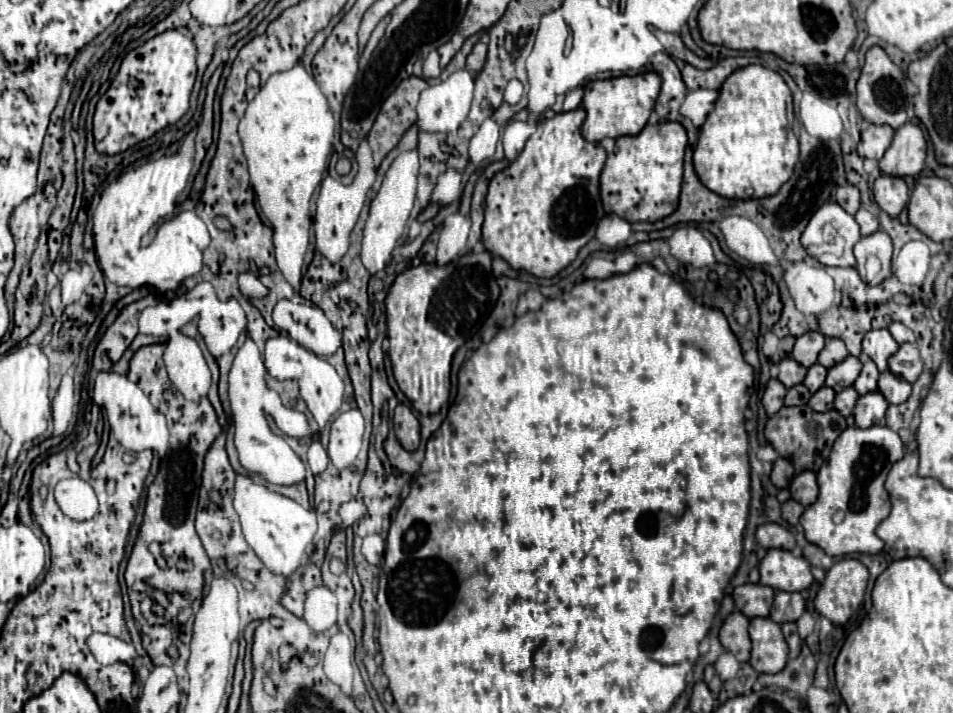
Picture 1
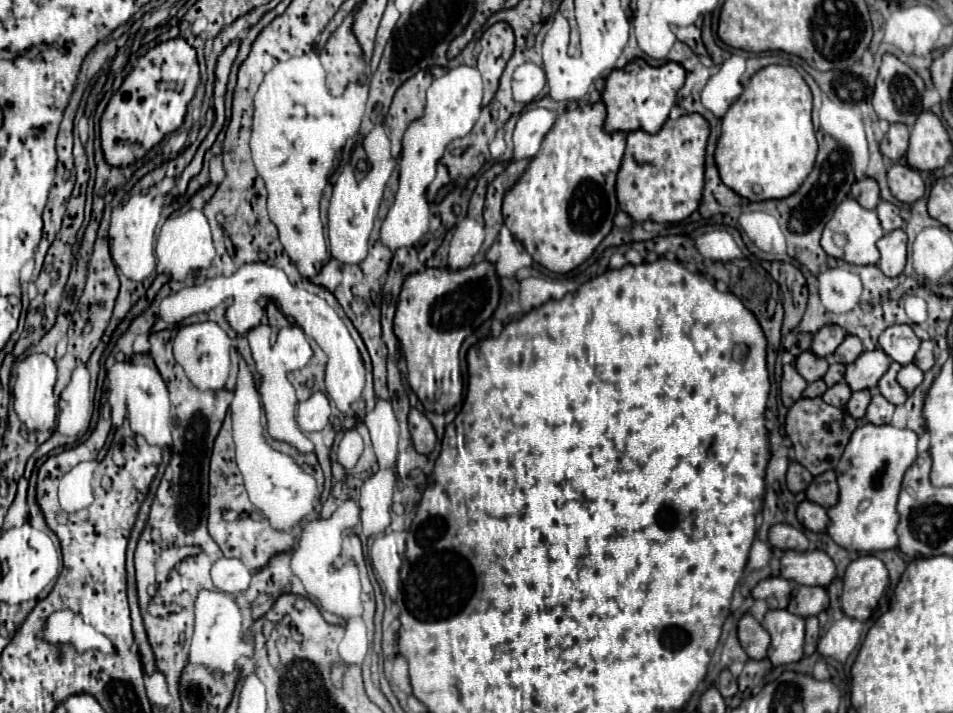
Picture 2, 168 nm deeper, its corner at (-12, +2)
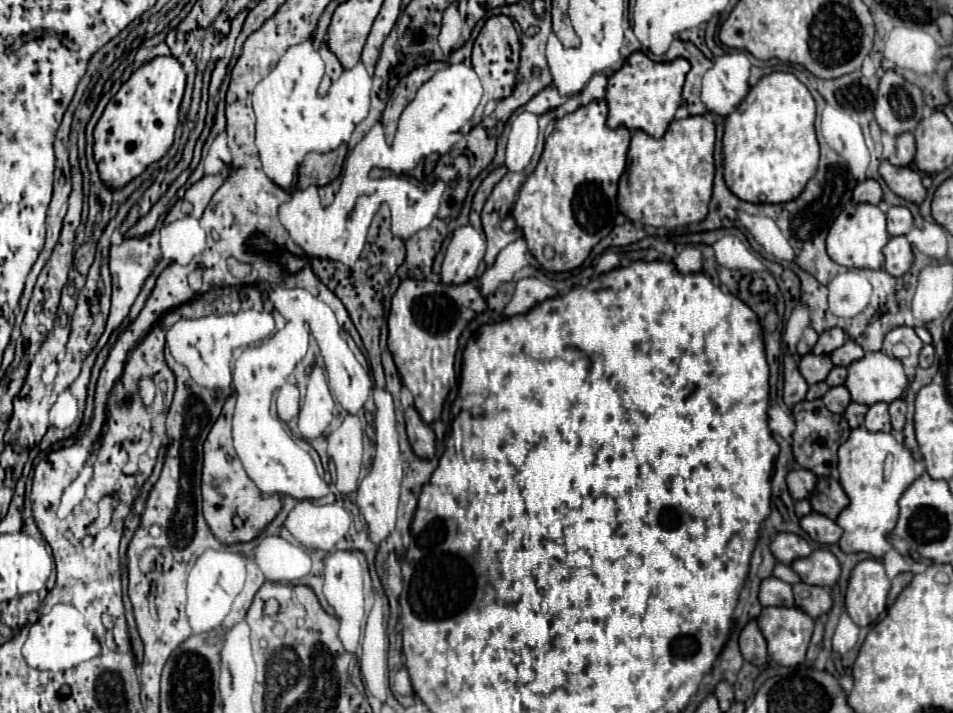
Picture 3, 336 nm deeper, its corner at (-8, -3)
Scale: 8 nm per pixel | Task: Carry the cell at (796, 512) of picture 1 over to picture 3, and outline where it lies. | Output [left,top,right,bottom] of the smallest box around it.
[800,512,842,544]

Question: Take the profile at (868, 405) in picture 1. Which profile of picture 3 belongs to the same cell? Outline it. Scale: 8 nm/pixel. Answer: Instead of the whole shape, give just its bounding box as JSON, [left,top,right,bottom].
[864,402,890,432]

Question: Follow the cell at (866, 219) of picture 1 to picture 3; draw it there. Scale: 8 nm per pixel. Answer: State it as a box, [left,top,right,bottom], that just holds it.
[888,206,912,236]

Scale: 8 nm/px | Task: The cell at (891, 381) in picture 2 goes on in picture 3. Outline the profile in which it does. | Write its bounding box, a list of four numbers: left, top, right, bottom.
[888,398,906,430]

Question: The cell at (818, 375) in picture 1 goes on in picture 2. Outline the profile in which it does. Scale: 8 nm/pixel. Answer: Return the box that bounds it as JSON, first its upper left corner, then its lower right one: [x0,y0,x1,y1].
[824,363,846,387]

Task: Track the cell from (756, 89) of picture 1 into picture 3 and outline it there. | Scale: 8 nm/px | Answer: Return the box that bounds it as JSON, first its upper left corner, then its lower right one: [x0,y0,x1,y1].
[724,72,818,204]

